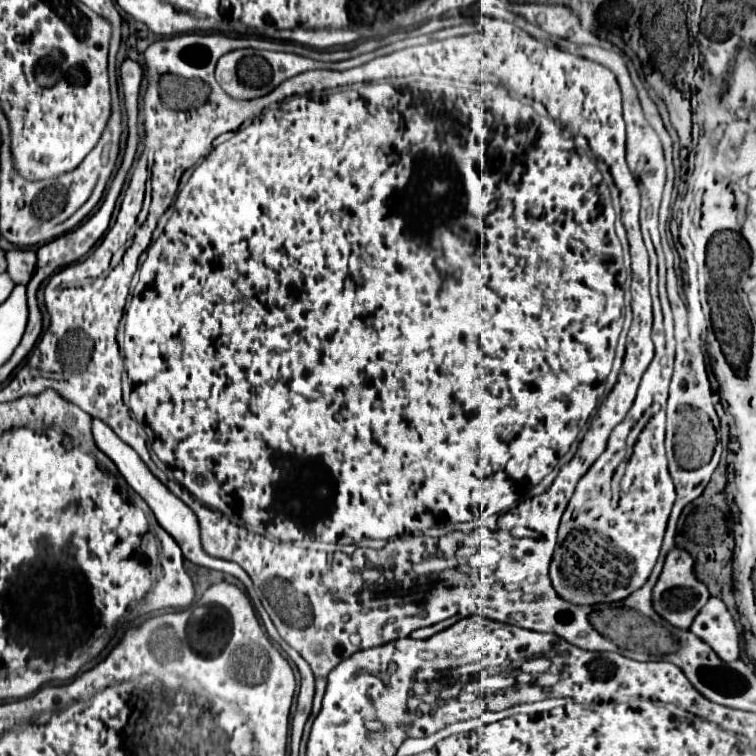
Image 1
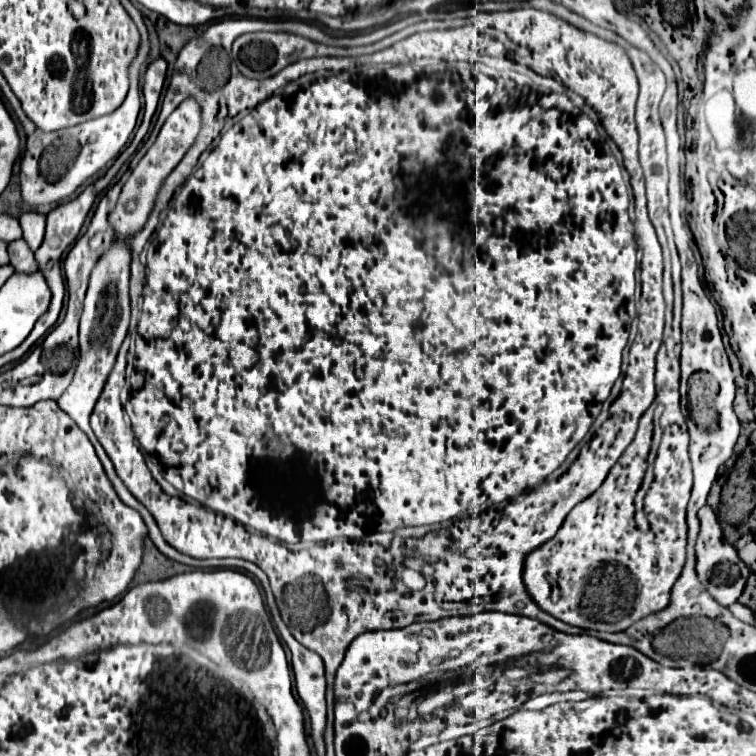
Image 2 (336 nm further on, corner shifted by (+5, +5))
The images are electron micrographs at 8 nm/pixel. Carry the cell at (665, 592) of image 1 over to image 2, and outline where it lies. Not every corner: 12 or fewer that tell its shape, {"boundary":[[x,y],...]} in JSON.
{"boundary":[[698,510],[696,574],[720,606],[742,594],[750,572],[724,542],[716,512]]}

